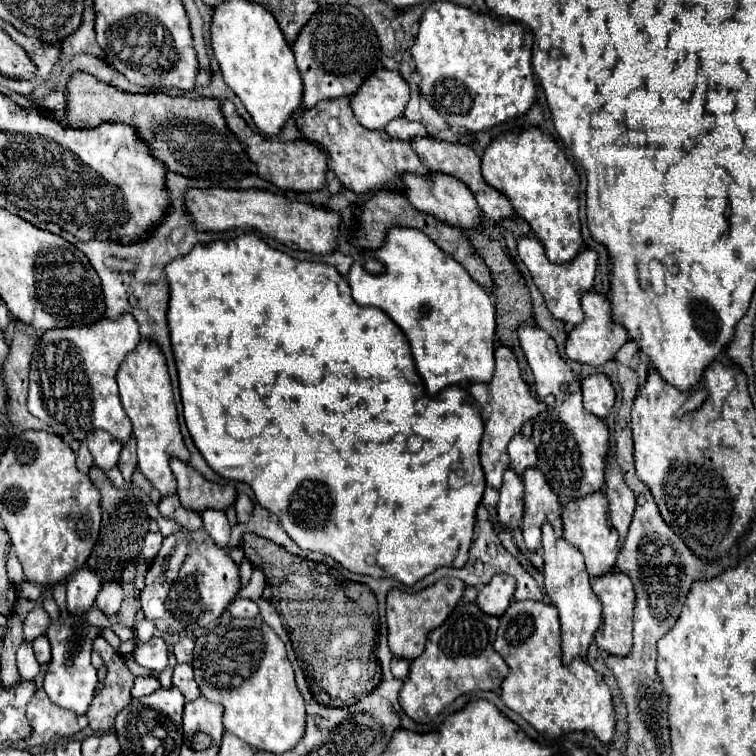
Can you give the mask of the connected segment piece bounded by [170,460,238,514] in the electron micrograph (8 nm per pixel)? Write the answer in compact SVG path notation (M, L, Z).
M172 460L170 468L178 482L178 498L180 504L192 512L202 514L206 508L226 512L236 502L236 488L232 484L220 486L208 482L202 474L198 474L190 464L182 460Z

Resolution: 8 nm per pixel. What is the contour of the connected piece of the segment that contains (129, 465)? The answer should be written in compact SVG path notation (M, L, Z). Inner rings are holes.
M132 436L130 442L124 446L122 456L120 456L120 460L118 460L118 468L120 468L122 476L124 476L124 480L130 482L130 480L132 480L132 474L134 474L134 470L136 470L136 440L134 440L134 436Z

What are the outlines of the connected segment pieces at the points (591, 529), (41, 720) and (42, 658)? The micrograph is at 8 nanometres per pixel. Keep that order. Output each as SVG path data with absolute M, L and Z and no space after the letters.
M596 492L592 496L586 496L582 500L572 500L564 506L562 512L564 522L564 540L568 540L574 548L578 548L586 560L588 574L596 580L600 576L606 576L612 572L618 556L618 532L612 528L612 522L608 520L608 500L602 492Z
M42 688L36 690L28 702L26 718L32 726L32 734L26 738L28 748L48 748L60 738L70 738L80 730L76 714L52 704Z
M46 636L36 638L36 640L34 640L34 644L32 644L32 648L34 648L36 660L38 660L40 664L48 664L48 662L50 662L50 658L52 658L52 648L50 648L50 644L48 644L48 638L46 638Z

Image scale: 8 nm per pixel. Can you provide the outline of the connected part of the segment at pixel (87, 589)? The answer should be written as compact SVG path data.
M82 568L74 576L70 576L66 582L68 610L74 616L82 616L84 612L88 612L100 592L100 588L102 588L100 578L88 568Z

